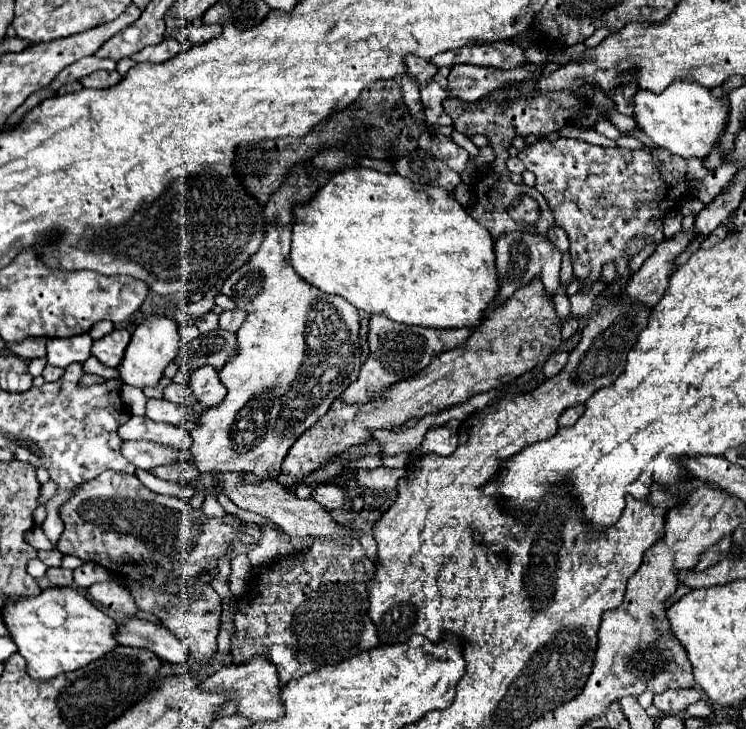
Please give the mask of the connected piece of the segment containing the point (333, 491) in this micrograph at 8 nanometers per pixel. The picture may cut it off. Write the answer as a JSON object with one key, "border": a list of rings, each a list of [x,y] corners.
{"border":[[[317,485],[311,499],[323,505],[325,509],[337,509],[345,503],[345,493],[337,485]]]}

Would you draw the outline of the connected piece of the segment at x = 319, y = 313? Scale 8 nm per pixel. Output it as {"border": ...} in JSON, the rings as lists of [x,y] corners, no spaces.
{"border":[[[291,223],[285,227],[269,227],[259,251],[227,277],[221,287],[221,293],[231,297],[235,305],[247,313],[247,319],[237,331],[237,353],[229,357],[227,365],[219,371],[219,379],[227,387],[227,397],[219,405],[205,409],[199,415],[197,427],[191,431],[191,463],[197,467],[199,477],[189,485],[197,493],[221,493],[221,485],[217,483],[219,479],[215,477],[217,473],[239,473],[243,483],[275,479],[281,473],[287,451],[299,435],[307,431],[309,425],[315,425],[327,413],[337,395],[357,379],[361,367],[357,309],[351,303],[345,303],[345,299],[323,293],[305,283],[289,263],[289,245]]]}

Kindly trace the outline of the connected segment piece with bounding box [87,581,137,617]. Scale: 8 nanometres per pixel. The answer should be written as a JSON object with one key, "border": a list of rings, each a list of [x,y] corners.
{"border":[[[115,581],[95,583],[87,589],[87,593],[91,595],[91,599],[95,599],[101,605],[111,607],[113,611],[119,611],[127,617],[133,617],[137,613],[137,605],[133,603],[133,597],[129,595],[129,591],[121,585],[117,585]]]}

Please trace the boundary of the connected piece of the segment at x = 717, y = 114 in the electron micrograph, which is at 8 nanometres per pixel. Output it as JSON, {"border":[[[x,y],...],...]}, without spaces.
{"border":[[[683,79],[683,81],[675,81],[671,83],[663,93],[653,93],[649,89],[639,89],[633,97],[633,117],[637,121],[637,127],[657,145],[657,147],[663,147],[679,157],[707,157],[713,143],[717,141],[717,137],[723,133],[725,129],[725,123],[727,123],[727,109],[723,107],[721,99],[719,97],[713,97],[711,91],[703,85],[697,85],[695,81],[689,81],[689,79]]]}

